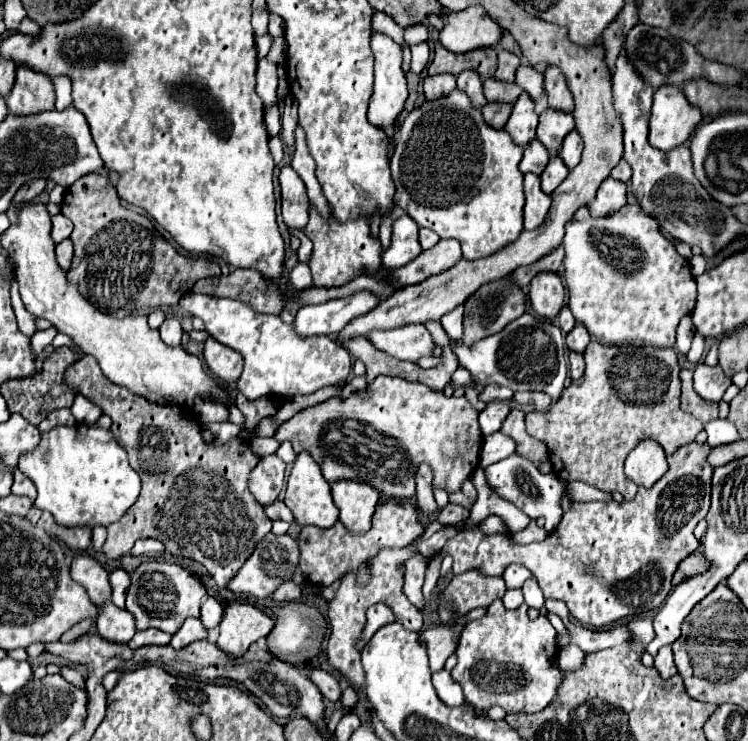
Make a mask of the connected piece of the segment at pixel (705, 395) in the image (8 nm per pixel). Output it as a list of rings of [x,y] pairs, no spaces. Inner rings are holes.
[[[698,363],[694,369],[694,391],[706,401],[720,401],[724,391],[732,385],[732,377],[724,375],[722,367],[708,367],[706,363]]]

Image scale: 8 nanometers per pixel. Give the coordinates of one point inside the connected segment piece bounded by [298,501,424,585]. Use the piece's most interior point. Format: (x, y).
(325, 554)

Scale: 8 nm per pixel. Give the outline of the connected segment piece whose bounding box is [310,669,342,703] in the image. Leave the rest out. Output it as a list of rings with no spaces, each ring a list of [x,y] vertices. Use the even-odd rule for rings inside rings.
[[[312,669],[312,671],[310,671],[310,679],[318,685],[320,693],[322,693],[328,701],[334,701],[334,703],[340,701],[342,689],[340,689],[338,681],[336,681],[332,675],[328,675],[328,673],[322,671],[322,669]]]

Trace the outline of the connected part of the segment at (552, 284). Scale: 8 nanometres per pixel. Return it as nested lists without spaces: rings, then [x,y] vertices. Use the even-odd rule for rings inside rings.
[[[538,273],[530,283],[530,305],[546,319],[554,319],[564,303],[564,285],[556,273]]]

